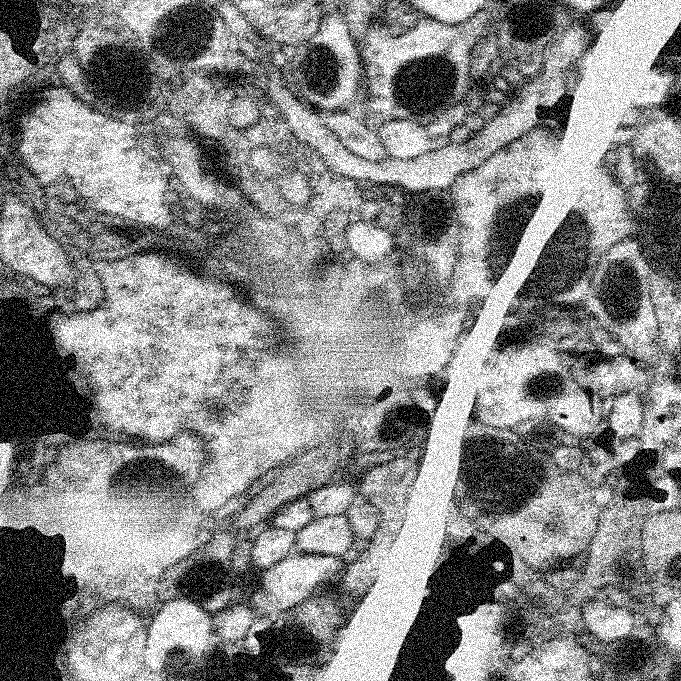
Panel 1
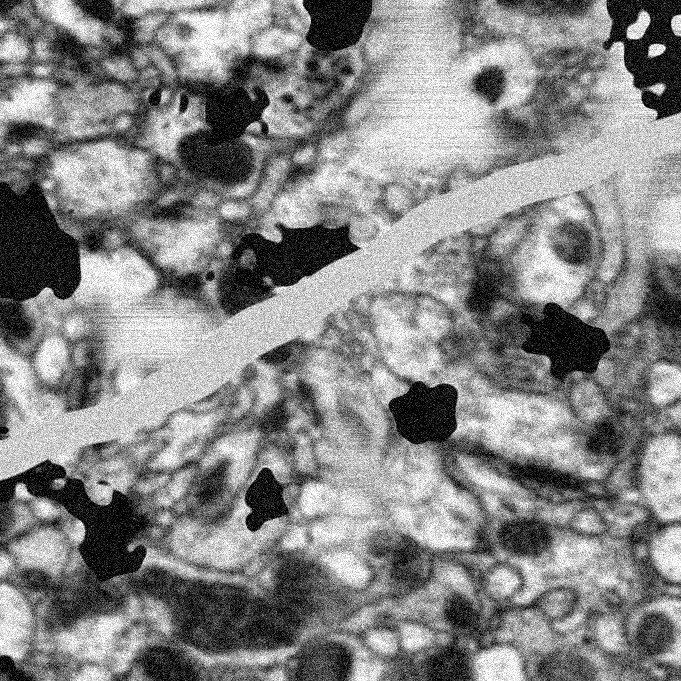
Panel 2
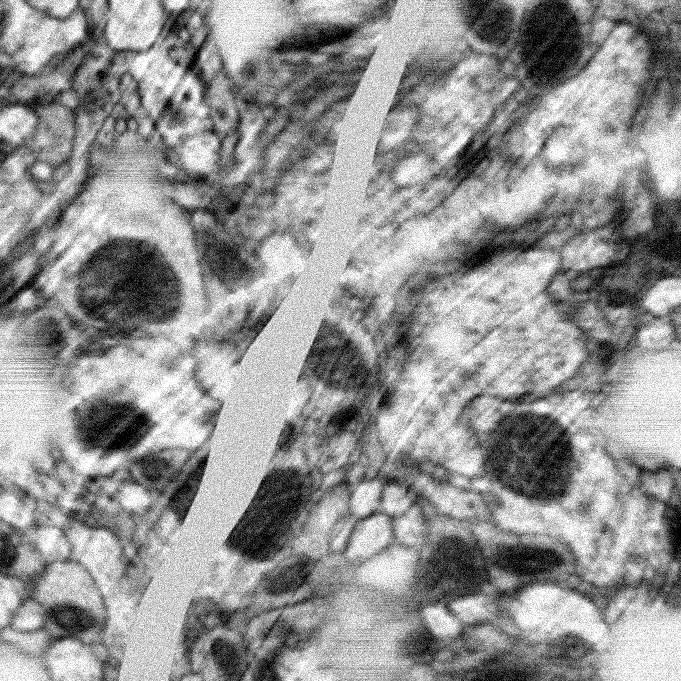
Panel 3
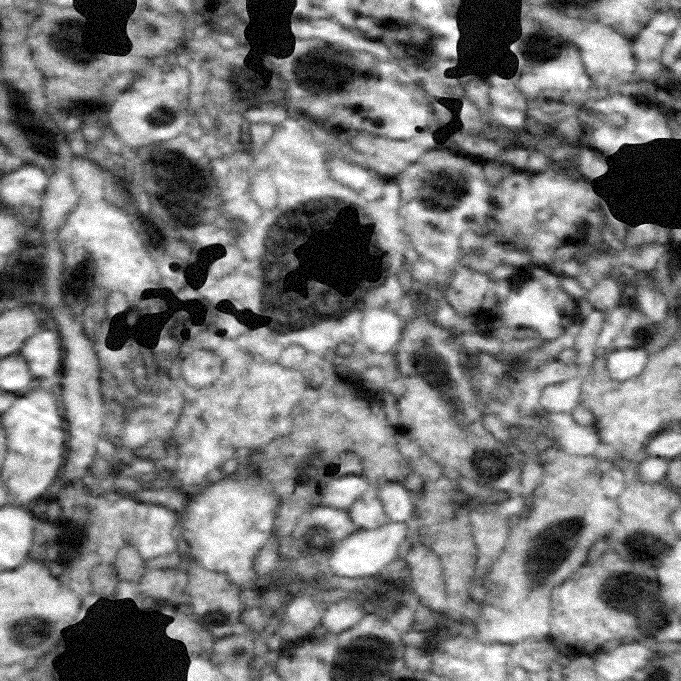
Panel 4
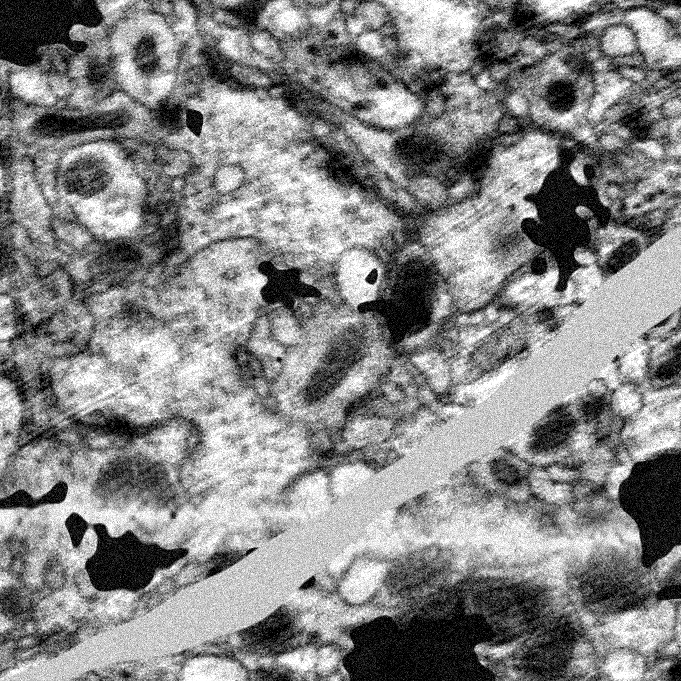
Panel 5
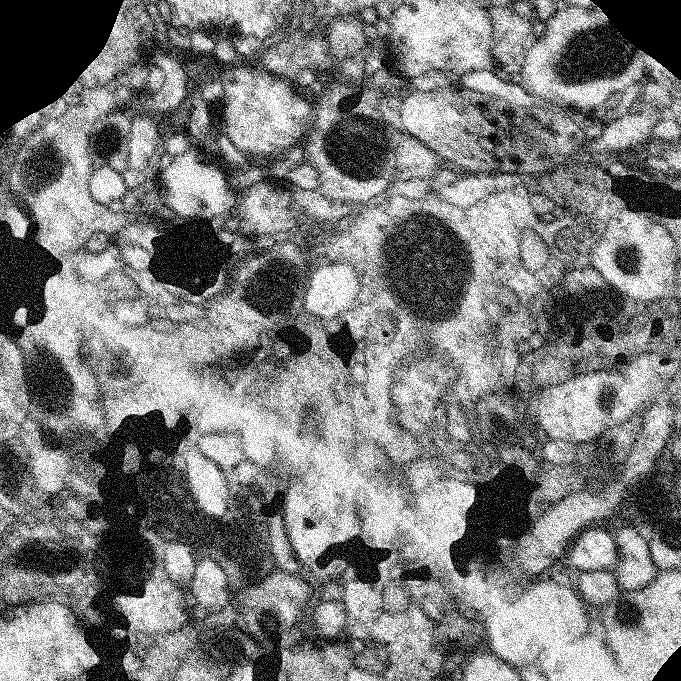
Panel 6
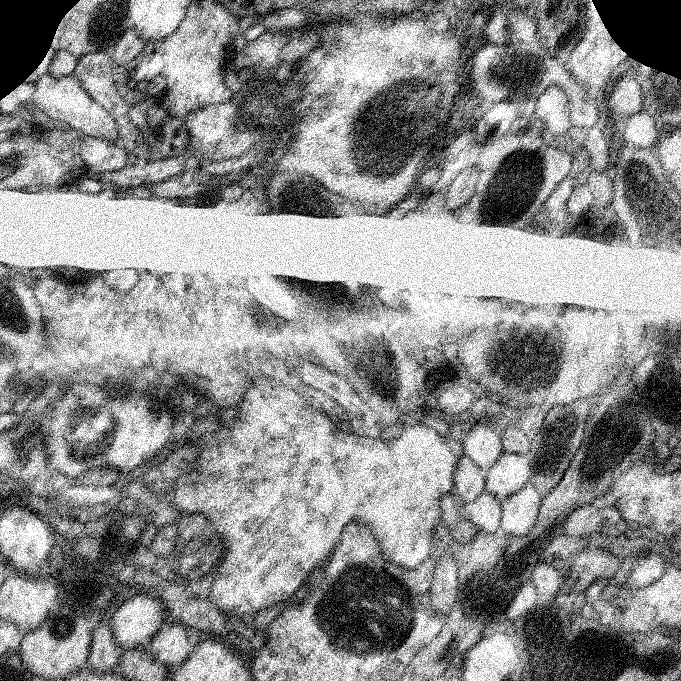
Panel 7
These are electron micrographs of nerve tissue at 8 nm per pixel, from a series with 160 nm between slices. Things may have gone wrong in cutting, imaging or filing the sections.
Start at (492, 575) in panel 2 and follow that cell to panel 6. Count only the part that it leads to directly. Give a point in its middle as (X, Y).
(330, 617)

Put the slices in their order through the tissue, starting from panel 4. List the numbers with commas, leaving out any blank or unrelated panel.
4, 6, 2, 5, 7, 3, 1

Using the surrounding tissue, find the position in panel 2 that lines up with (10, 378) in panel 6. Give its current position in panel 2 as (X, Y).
(112, 604)

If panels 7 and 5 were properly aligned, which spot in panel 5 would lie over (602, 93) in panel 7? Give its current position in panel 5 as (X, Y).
(656, 447)

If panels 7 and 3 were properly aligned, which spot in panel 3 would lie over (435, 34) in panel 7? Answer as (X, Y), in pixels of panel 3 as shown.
(53, 264)

